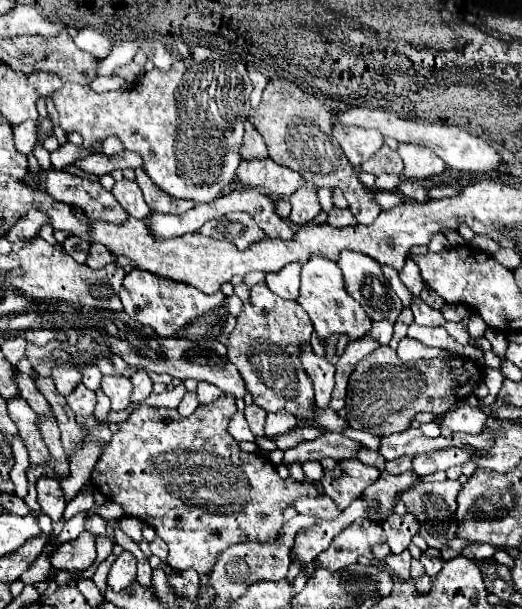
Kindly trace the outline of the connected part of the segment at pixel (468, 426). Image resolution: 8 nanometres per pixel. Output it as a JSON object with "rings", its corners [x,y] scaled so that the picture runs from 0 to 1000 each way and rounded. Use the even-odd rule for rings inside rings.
{"rings":[[[883,663],[872,677],[856,680],[852,686],[833,690],[845,700],[864,703],[868,709],[895,709],[895,713],[921,713],[933,693],[933,680],[918,670],[902,670],[898,663]]]}

